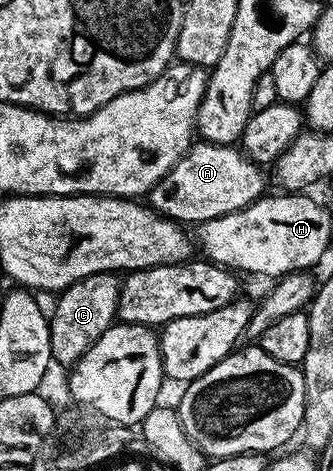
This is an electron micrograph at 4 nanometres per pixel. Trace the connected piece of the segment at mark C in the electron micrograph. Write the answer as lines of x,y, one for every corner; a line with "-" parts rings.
113,272
89,274
89,278
81,278
73,282
68,288
58,293
55,309
50,309
49,346
51,358
56,365
67,364
74,366
76,362
116,323
119,310
119,285
120,277

